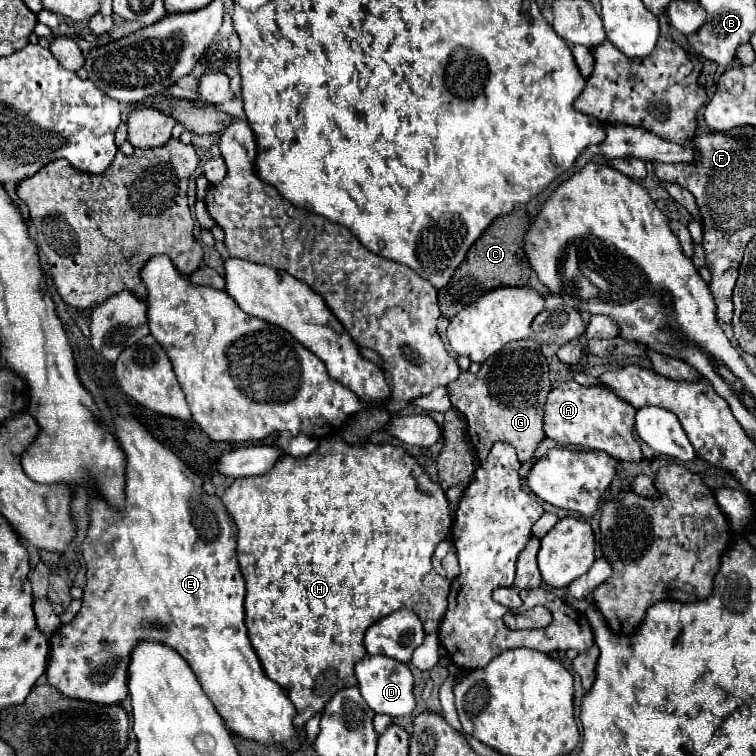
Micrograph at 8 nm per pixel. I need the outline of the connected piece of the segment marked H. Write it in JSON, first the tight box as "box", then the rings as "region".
{"box":[223,436,451,728],"region":[[[341,436],[321,440],[319,448],[307,456],[307,458],[293,458],[293,456],[283,456],[275,462],[275,466],[261,474],[261,476],[251,476],[251,478],[237,478],[223,494],[225,500],[223,504],[235,518],[239,526],[239,538],[237,538],[237,552],[239,552],[239,566],[247,582],[247,596],[245,596],[245,624],[249,630],[249,640],[263,664],[265,674],[281,684],[285,688],[287,696],[297,708],[295,716],[295,726],[303,728],[305,722],[315,714],[321,712],[327,700],[341,688],[347,686],[357,686],[357,678],[353,674],[355,662],[359,662],[367,650],[363,646],[363,636],[365,630],[381,620],[383,616],[407,608],[413,610],[419,620],[423,622],[423,628],[427,634],[437,634],[439,632],[439,620],[443,620],[443,612],[447,612],[447,580],[439,576],[433,566],[431,566],[431,556],[441,540],[445,540],[451,516],[449,516],[449,502],[445,498],[445,492],[438,483],[431,482],[423,466],[409,456],[403,448],[393,446],[393,444],[371,444],[365,442],[361,446],[347,444]]]}

